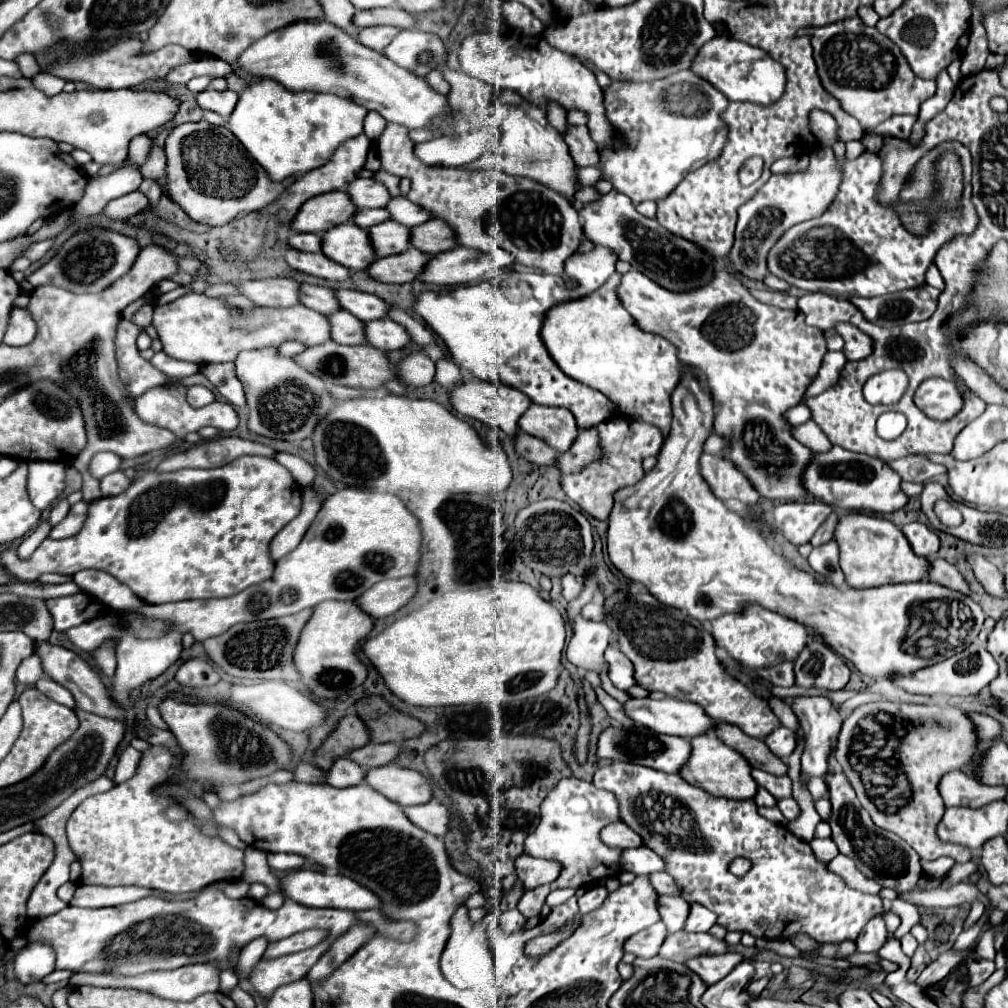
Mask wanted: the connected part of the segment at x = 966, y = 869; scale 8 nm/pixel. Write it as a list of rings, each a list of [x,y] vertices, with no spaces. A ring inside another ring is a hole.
[[[969,861],[964,864],[956,863],[953,868],[948,872],[947,881],[951,885],[959,883],[964,878],[970,876],[974,872],[976,872],[976,864],[972,861]]]

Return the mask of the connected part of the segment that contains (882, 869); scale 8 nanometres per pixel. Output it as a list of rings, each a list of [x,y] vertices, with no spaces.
[[[828,773],[826,781],[830,787],[830,803],[832,803],[832,817],[830,817],[832,841],[836,843],[838,851],[842,855],[848,855],[864,875],[870,875],[870,879],[878,881],[882,887],[890,887],[898,893],[914,889],[922,873],[918,853],[898,835],[876,829],[874,821],[870,819],[866,809],[862,809],[854,789],[850,787],[848,779],[842,773]]]

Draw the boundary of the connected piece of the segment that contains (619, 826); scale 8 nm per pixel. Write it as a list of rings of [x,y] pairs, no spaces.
[[[624,821],[610,823],[606,829],[602,829],[602,841],[610,847],[620,847],[620,849],[630,849],[630,847],[640,847],[644,845],[642,837],[632,831]]]

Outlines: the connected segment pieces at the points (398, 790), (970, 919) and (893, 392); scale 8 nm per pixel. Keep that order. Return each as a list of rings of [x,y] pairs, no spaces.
[[[396,763],[370,769],[366,775],[366,783],[402,807],[422,805],[432,799],[428,779],[420,771],[406,769]]]
[[[980,901],[972,903],[969,915],[964,923],[964,929],[971,927],[977,920],[984,915],[984,905]]]
[[[890,369],[870,377],[868,388],[863,388],[863,393],[868,397],[868,403],[892,405],[900,401],[906,387],[908,387],[908,375],[902,369]]]

